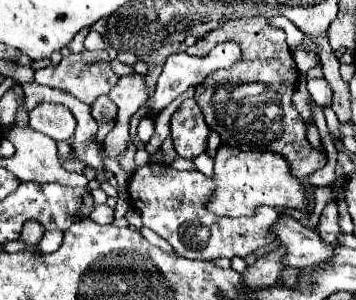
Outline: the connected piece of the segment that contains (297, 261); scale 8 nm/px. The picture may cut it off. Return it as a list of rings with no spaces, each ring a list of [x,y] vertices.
[[[280,217],[276,223],[276,239],[282,241],[282,247],[286,249],[284,263],[294,269],[328,263],[334,257],[336,249],[334,245],[324,243],[316,231],[286,217]]]

